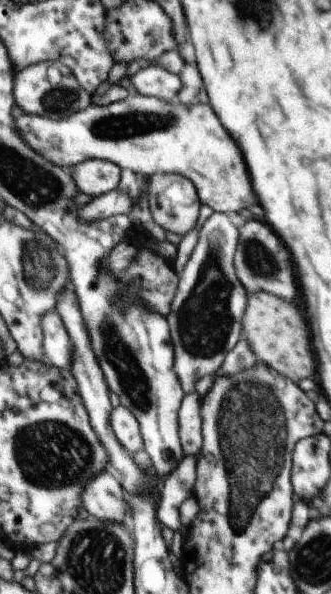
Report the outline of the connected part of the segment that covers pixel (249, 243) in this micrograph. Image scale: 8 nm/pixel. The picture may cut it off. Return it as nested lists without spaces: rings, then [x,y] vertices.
[[[251,220],[237,230],[239,236],[233,255],[233,268],[245,291],[248,294],[266,292],[282,297],[284,301],[294,301],[298,297],[298,287],[292,273],[292,261],[272,229],[266,223]]]

